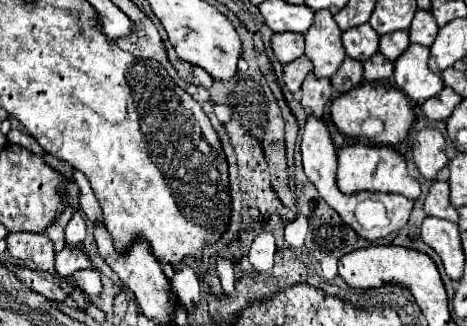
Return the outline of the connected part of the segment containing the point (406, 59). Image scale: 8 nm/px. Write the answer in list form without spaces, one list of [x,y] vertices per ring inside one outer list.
[[[410,44],[408,50],[394,62],[394,80],[398,88],[412,100],[424,102],[444,88],[444,82],[438,74],[432,74],[428,68],[430,50],[420,44]]]

